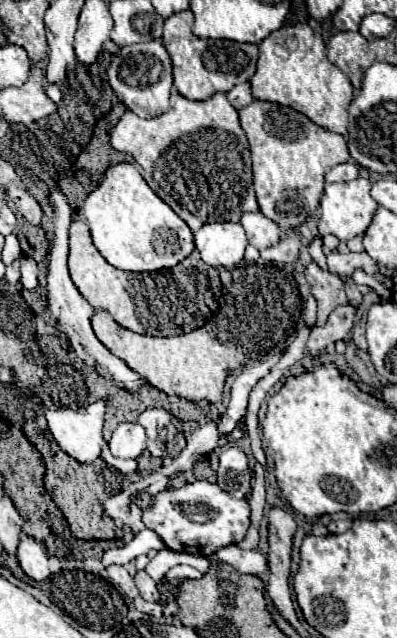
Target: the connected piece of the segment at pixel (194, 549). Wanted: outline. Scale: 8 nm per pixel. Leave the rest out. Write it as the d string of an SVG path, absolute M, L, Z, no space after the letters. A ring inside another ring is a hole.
M194 481L178 489L164 489L158 495L134 495L134 503L142 509L142 523L162 537L168 549L192 555L212 555L222 547L240 543L250 527L250 507L246 499L234 499L216 483Z

